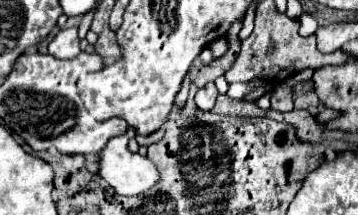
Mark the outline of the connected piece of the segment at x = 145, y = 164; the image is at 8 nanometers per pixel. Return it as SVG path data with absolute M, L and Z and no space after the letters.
M113 137L99 151L99 177L105 179L119 195L141 195L159 179L155 165L127 147L129 137Z

